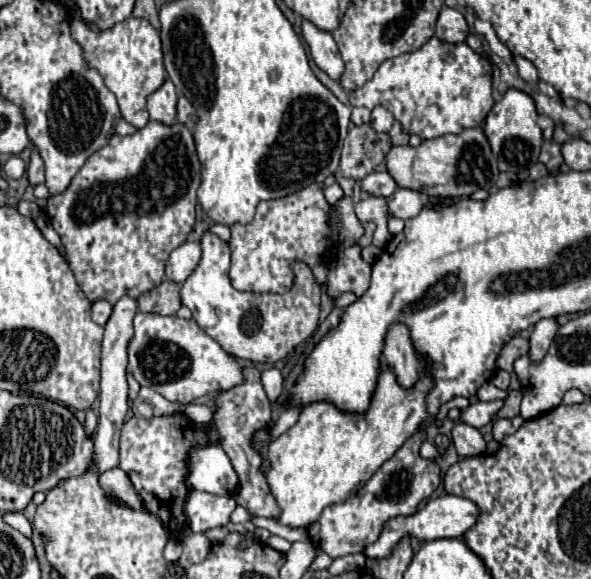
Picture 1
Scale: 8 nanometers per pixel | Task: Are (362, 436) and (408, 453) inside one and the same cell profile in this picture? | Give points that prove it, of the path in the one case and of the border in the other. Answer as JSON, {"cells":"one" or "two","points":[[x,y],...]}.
{"cells":"two","points":[[357,493],[370,480],[370,477],[390,457],[393,457],[394,453],[412,435],[415,435],[417,432],[426,432]]}

